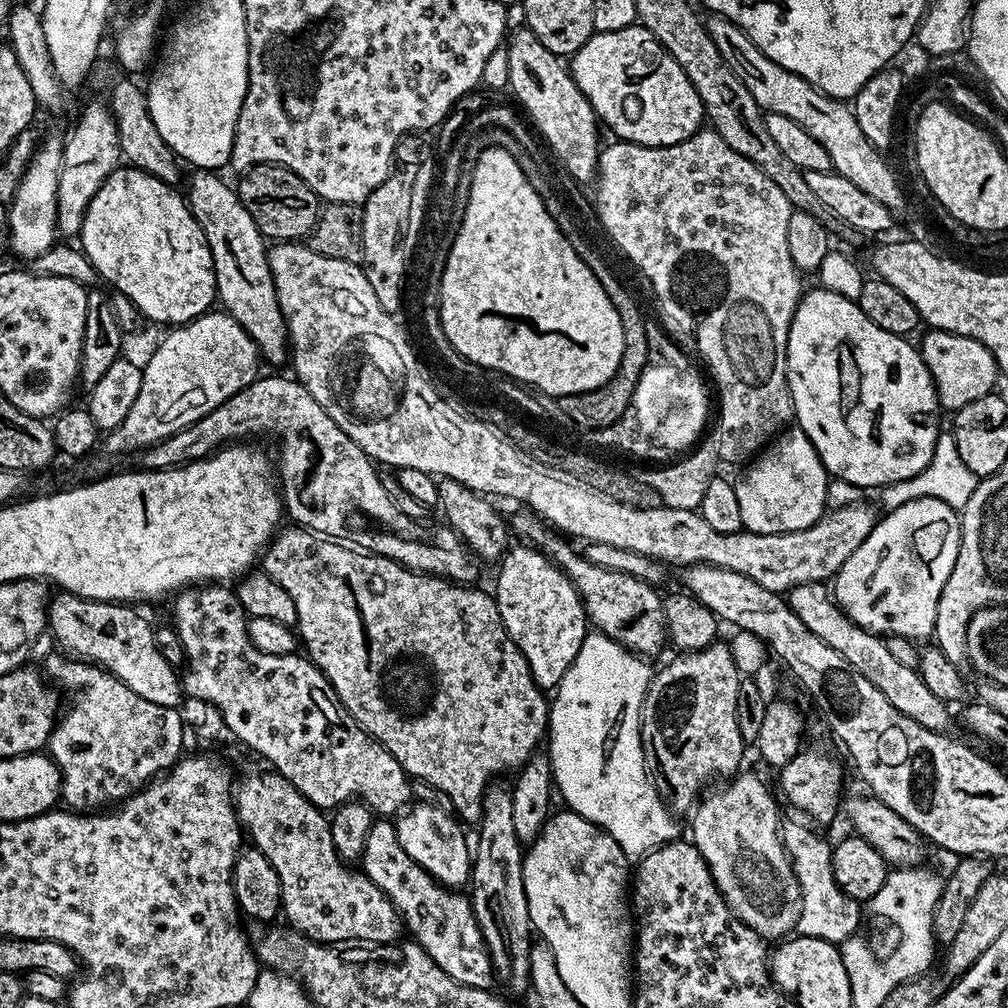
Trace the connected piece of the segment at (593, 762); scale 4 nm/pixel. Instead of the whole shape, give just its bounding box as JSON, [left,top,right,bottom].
[546,631,681,858]

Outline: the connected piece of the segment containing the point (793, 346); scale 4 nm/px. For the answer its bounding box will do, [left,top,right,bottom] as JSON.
[788,286,941,490]

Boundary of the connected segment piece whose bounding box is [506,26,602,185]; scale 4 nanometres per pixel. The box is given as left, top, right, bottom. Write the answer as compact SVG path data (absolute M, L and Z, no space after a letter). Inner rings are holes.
M527 26L515 29L507 37L506 47L508 88L524 107L523 115L530 121L533 129L536 127L544 135L549 150L564 163L565 170L578 183L591 185L598 176L602 128L590 102L582 94L582 90L578 90L569 65L561 57L546 50L546 46L538 42L536 35Z

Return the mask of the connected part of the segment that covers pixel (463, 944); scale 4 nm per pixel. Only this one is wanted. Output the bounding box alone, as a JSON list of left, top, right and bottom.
[362,818,493,989]

